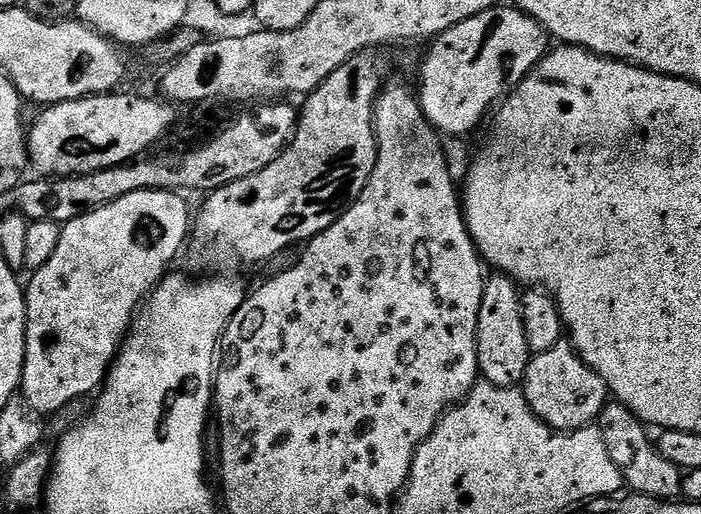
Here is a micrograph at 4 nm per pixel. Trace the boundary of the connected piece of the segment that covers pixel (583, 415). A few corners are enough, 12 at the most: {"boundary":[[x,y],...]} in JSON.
{"boundary":[[567,338],[529,359],[522,391],[560,434],[599,421],[608,387]]}

